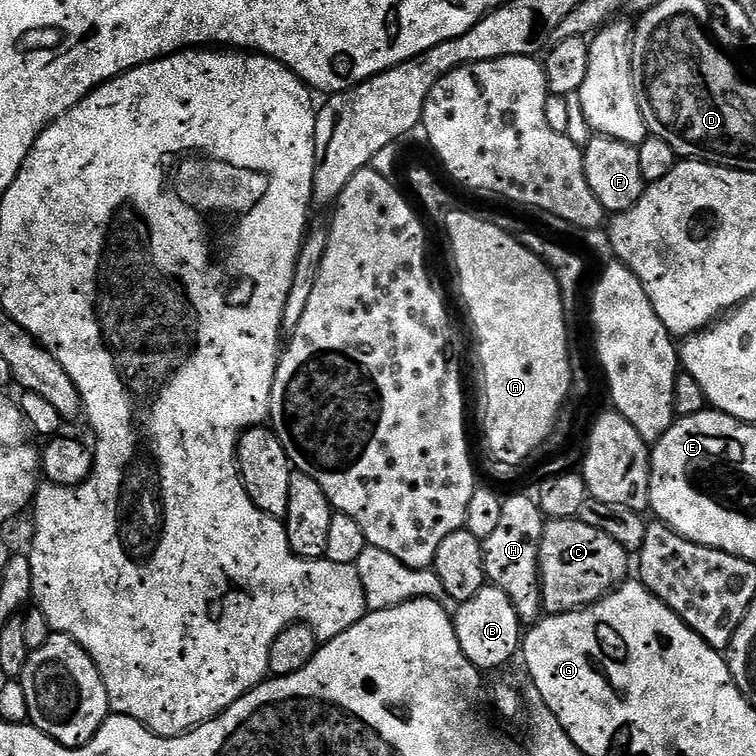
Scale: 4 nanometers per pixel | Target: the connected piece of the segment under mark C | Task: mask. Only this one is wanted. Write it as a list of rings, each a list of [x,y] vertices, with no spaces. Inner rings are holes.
[[[578,518],[549,519],[540,535],[540,589],[542,609],[547,615],[557,616],[597,604],[629,575],[630,553],[610,534],[586,526]],[[624,576],[624,577],[623,577]]]

